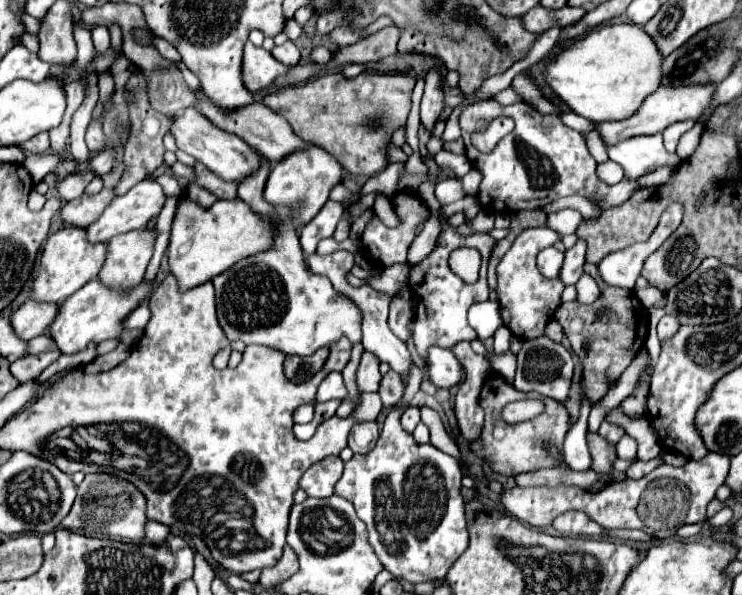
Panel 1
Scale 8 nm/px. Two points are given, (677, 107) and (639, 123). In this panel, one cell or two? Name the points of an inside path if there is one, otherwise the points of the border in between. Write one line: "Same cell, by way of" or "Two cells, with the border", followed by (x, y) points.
Same cell, by way of (657, 110)

